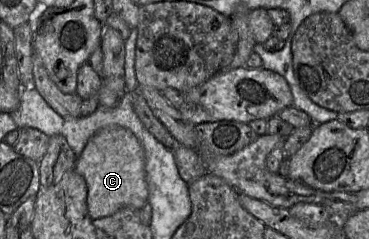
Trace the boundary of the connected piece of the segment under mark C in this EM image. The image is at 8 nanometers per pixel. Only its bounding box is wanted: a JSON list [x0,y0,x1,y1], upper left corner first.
[74,125,148,220]

